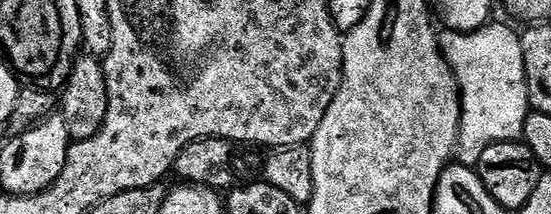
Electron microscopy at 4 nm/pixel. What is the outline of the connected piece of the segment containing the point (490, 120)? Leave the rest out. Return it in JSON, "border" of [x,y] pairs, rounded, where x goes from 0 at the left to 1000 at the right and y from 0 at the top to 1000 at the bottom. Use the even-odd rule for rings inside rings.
{"border":[[[895,98],[862,145],[808,136],[799,150],[795,182],[806,276],[820,322],[837,425],[835,621],[826,715],[838,776],[862,780],[869,734],[891,673],[940,664],[951,636],[955,547],[964,533],[964,505],[944,159],[920,117]]]}

